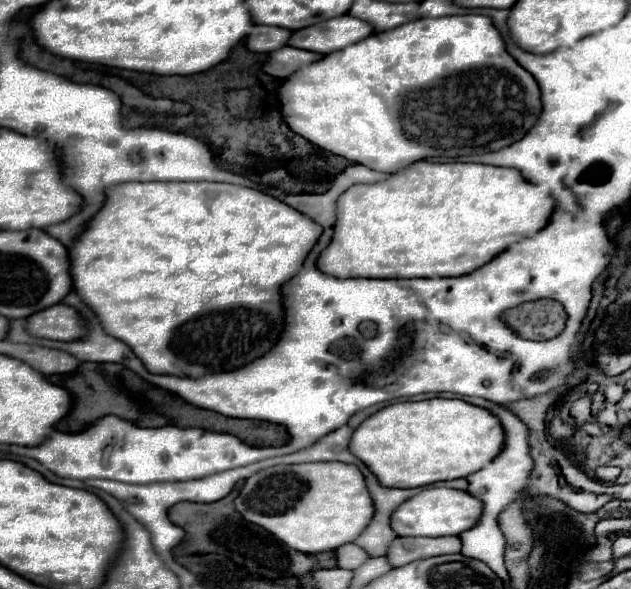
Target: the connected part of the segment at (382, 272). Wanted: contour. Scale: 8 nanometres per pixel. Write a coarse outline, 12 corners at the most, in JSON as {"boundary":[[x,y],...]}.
{"boundary":[[418,160],[338,198],[336,278],[462,276],[544,228],[514,168]]}

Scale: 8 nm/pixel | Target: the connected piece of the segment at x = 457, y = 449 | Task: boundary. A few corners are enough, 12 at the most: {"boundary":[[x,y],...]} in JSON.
{"boundary":[[464,400],[396,402],[350,452],[382,486],[466,478],[504,444]]}

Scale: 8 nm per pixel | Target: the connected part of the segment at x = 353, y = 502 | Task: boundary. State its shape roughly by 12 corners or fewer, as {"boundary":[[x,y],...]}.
{"boundary":[[342,462],[272,466],[234,500],[244,520],[318,554],[374,514]]}

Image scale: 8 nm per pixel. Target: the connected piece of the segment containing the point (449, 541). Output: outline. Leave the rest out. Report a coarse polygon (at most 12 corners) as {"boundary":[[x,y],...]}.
{"boundary":[[458,536],[396,538],[386,560],[414,560],[458,554]]}

